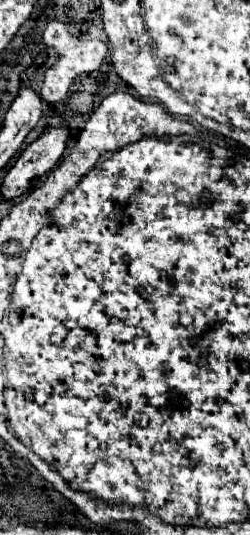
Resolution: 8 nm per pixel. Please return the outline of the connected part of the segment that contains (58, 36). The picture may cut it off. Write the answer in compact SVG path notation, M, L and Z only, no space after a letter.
M56 19L47 24L42 37L45 45L57 51L57 63L45 71L39 92L40 97L52 105L67 98L69 85L73 84L77 75L99 71L107 58L107 45L103 41L81 41L67 31L63 22Z

